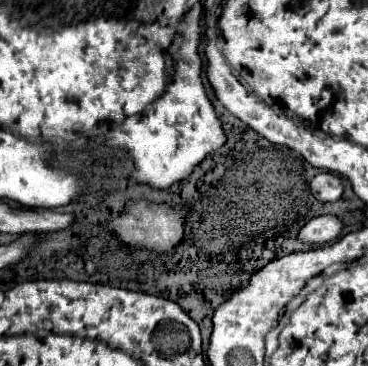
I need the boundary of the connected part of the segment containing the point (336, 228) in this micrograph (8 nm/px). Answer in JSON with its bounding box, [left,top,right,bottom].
[300,215,344,245]

